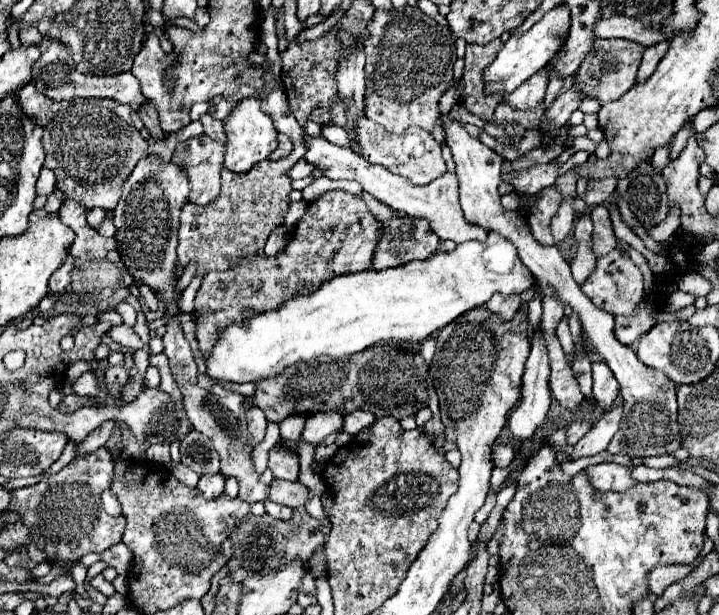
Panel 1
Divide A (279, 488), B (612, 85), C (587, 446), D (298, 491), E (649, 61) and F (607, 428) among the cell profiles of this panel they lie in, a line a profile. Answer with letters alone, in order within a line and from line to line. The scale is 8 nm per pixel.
A D
B
C F
E

